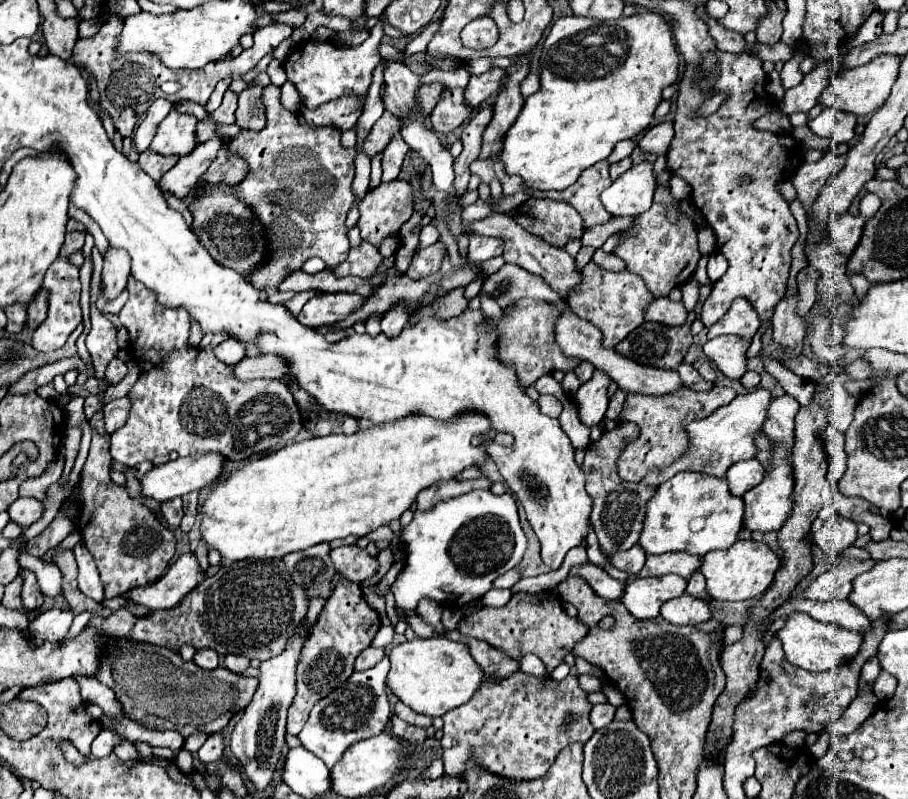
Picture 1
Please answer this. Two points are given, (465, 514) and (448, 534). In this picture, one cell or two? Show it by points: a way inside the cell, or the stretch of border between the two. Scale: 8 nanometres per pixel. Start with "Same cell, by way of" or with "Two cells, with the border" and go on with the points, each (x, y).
Same cell, by way of (453, 522)

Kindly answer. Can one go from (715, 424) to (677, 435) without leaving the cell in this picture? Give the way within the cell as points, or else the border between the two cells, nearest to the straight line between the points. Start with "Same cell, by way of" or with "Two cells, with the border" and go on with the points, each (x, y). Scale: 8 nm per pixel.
Two cells, with the border (683, 454), (687, 452), (690, 444), (688, 425), (691, 422), (708, 418), (713, 412), (716, 412), (723, 406)

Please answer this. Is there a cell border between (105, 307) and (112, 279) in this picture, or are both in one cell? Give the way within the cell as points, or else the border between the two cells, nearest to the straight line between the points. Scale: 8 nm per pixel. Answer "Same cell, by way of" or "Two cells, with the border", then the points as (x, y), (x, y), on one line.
Two cells, with the border (101, 295), (107, 302), (112, 302), (113, 300), (115, 300), (115, 298), (118, 298), (127, 289)

